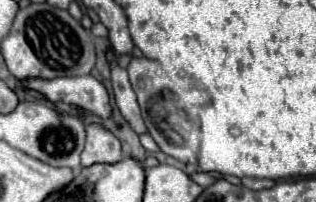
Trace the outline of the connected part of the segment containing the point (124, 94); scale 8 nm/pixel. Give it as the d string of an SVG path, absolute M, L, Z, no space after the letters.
M109 54L109 62L111 62L111 82L113 82L113 94L115 94L115 104L119 108L119 112L123 114L123 118L129 122L129 126L137 132L137 134L145 134L147 128L143 124L141 112L139 112L139 104L135 98L135 92L129 84L129 76L125 68L117 66L117 60L113 54Z

